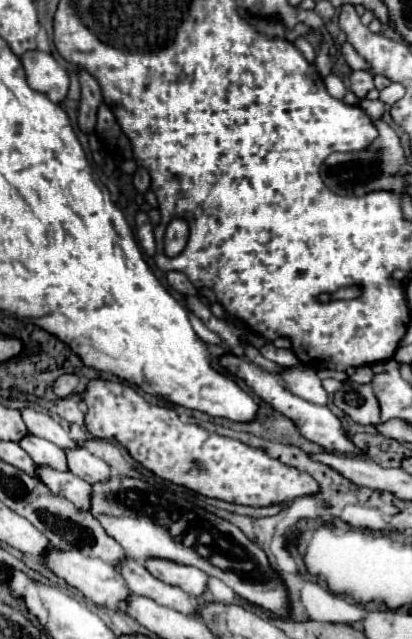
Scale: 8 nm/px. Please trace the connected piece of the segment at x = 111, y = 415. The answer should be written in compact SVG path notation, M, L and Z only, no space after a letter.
M92 379L78 397L88 405L84 417L88 433L96 439L118 441L128 449L132 459L160 479L184 485L200 495L236 505L270 507L296 497L316 495L320 489L308 473L288 467L268 457L262 449L244 445L238 439L210 433L192 423L182 423L172 407L152 405L124 383Z

